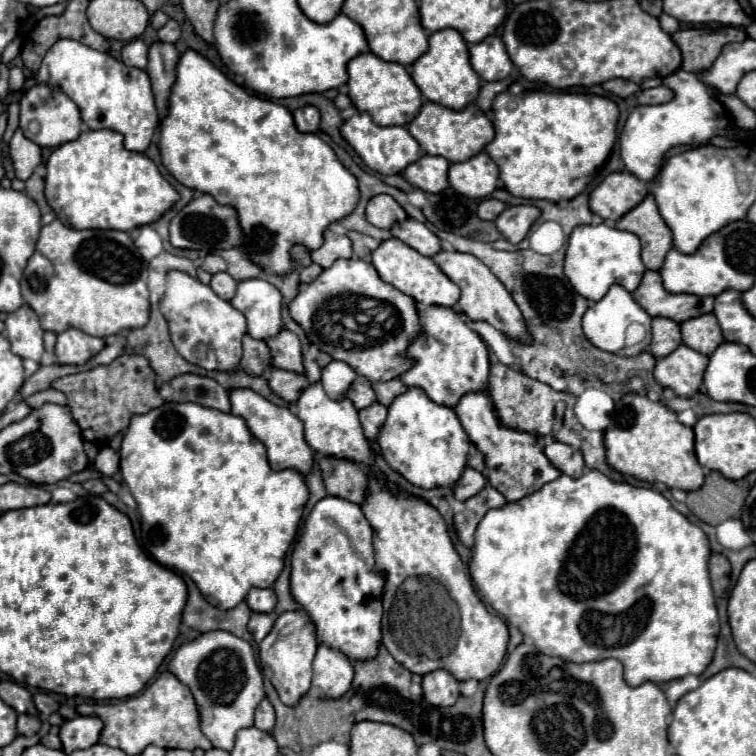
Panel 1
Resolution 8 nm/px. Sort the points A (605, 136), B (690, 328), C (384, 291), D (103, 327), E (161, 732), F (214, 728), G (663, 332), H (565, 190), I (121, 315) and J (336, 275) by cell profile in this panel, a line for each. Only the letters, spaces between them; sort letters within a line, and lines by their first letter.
A H
B
C J
D I
E
F
G

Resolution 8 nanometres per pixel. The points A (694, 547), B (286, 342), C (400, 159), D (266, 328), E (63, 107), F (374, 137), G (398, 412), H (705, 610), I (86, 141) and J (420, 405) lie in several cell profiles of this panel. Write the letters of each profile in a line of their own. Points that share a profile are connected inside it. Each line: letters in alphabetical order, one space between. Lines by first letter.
A H
B
C F
D
E
G J
I

